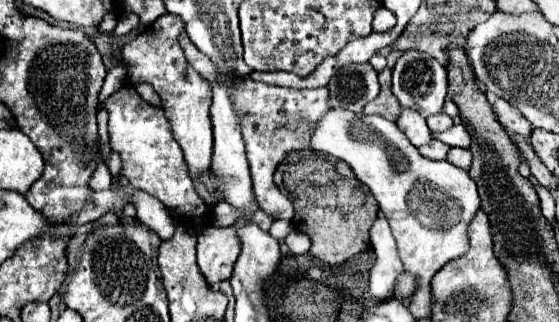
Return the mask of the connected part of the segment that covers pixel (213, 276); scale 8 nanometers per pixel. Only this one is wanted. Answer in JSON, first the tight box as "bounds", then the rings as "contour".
{"bounds":[198,227,240,285],"contour":[[[206,227],[198,235],[198,269],[202,269],[208,285],[230,279],[232,265],[240,254],[240,239],[236,227]]]}

